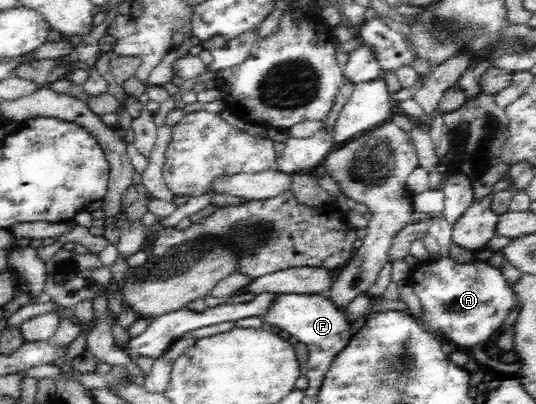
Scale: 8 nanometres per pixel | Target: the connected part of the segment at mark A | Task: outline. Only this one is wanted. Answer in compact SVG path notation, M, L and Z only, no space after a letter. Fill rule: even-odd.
M439 258L435 264L419 266L411 274L409 284L419 294L425 308L421 327L425 331L439 332L463 348L473 348L498 335L503 320L515 306L515 290L511 289L501 269L480 260L463 264L451 258Z

